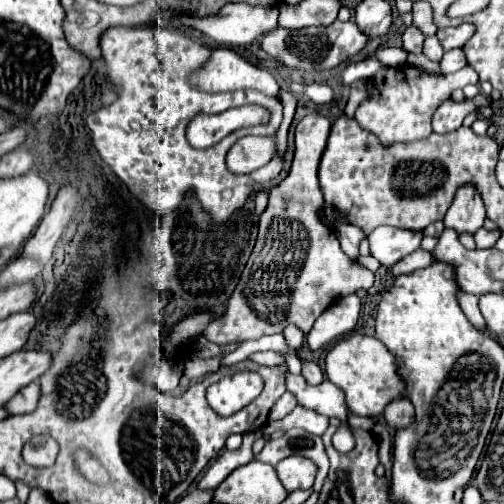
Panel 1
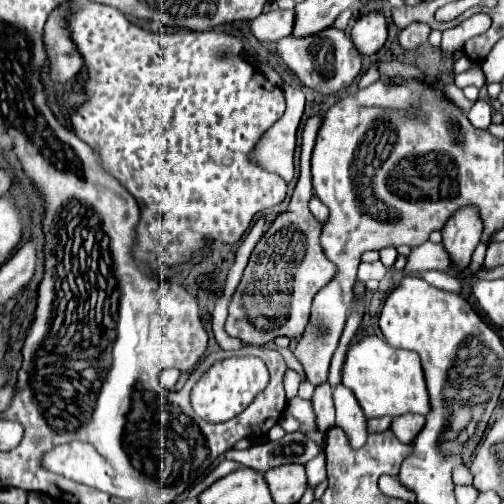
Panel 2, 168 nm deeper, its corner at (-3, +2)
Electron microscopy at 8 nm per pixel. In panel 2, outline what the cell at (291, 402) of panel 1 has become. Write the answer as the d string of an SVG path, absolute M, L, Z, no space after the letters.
M287 370L287 374L283 376L283 386L285 386L286 397L291 400L297 396L297 388L301 384L301 378L295 370Z

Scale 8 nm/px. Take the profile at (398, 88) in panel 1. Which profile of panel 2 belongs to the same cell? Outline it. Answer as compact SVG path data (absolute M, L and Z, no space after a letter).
M473 66L461 74L461 88L465 88L465 86L477 86L477 88L485 86L485 76L479 66Z

